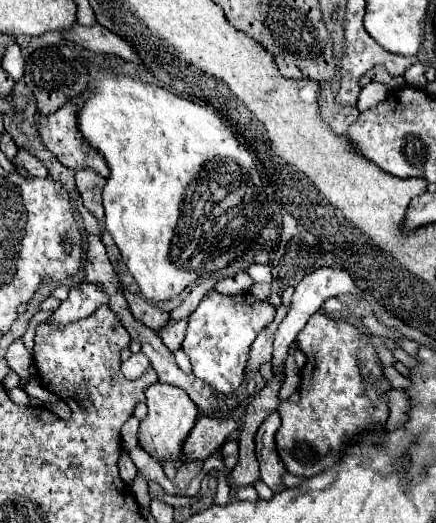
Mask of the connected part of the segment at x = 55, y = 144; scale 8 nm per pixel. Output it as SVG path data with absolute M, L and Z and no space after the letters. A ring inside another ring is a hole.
M66 101L66 105L62 105L60 109L56 109L54 113L50 115L40 115L38 117L38 129L40 135L42 135L42 141L44 145L58 157L58 161L70 169L94 169L98 171L102 177L108 177L110 175L110 169L104 161L104 157L100 155L98 149L94 149L90 143L86 143L80 135L80 129L78 129L78 105L72 103L72 101Z

